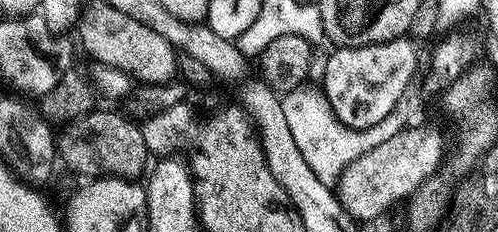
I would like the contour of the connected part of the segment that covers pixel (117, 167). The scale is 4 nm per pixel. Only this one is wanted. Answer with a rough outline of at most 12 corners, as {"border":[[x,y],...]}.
{"border":[[95,109],[56,143],[86,181],[147,170],[141,126]]}

